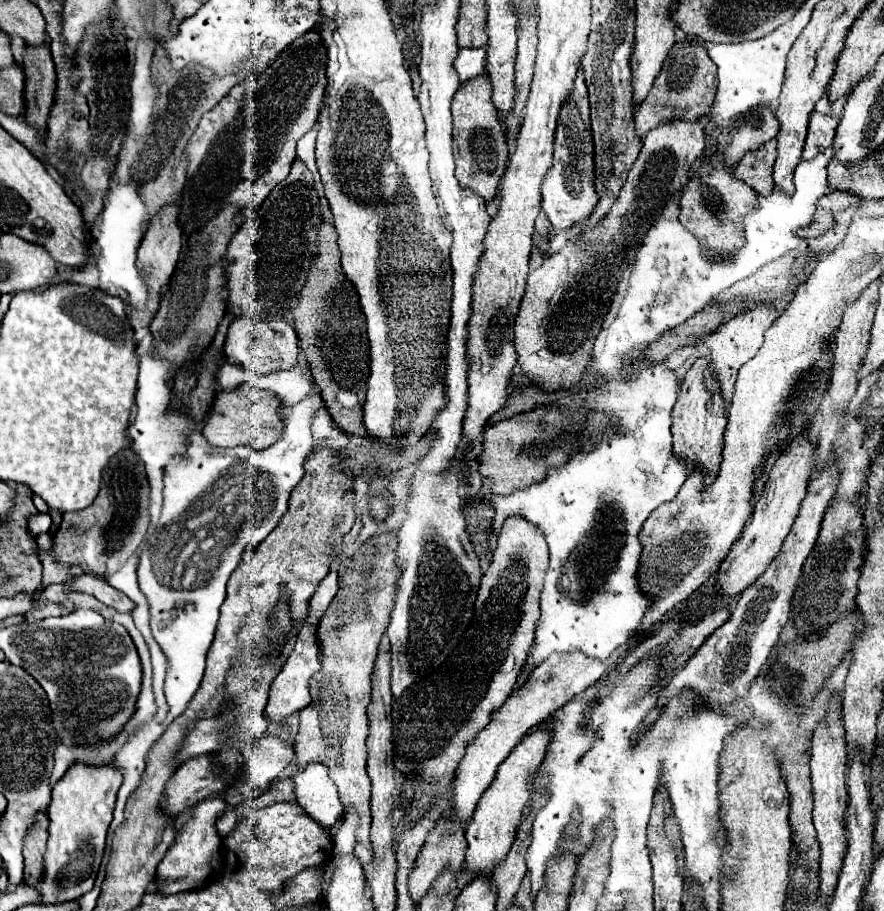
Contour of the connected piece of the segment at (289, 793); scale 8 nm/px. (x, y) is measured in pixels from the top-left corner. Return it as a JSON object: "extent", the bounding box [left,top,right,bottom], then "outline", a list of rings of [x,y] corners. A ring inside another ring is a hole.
{"extent":[252,778,294,806],"outline":[[[282,778],[274,782],[260,798],[254,798],[252,804],[256,806],[270,806],[274,802],[294,802],[294,782],[290,778]]]}

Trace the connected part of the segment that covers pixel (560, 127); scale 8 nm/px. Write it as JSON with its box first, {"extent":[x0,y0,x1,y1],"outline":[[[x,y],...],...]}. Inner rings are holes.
{"extent":[542,66,596,230],"outline":[[[578,66],[574,80],[574,90],[568,94],[564,106],[560,106],[560,116],[554,132],[554,160],[550,170],[542,180],[542,210],[556,230],[566,230],[572,224],[590,216],[596,206],[594,190],[594,150],[590,132],[590,110],[588,110],[588,90],[584,84],[584,72]]]}

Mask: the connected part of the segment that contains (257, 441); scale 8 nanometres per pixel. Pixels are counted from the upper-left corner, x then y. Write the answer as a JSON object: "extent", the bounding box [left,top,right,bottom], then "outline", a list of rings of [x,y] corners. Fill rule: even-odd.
{"extent":[204,384,284,450],"outline":[[[244,384],[238,390],[222,392],[214,398],[210,416],[204,426],[204,436],[212,446],[250,446],[254,450],[264,450],[280,440],[284,432],[282,416],[278,412],[280,400],[270,390],[260,390],[252,384]]]}

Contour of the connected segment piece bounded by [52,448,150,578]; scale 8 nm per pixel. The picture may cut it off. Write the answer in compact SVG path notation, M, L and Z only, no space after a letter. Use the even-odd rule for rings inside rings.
M122 448L104 468L100 492L92 506L80 512L64 512L52 548L56 562L64 566L78 566L98 578L106 578L120 570L146 536L146 528L150 524L148 504L150 484L144 464L132 448ZM62 540L64 546L68 546L68 554L62 554Z

